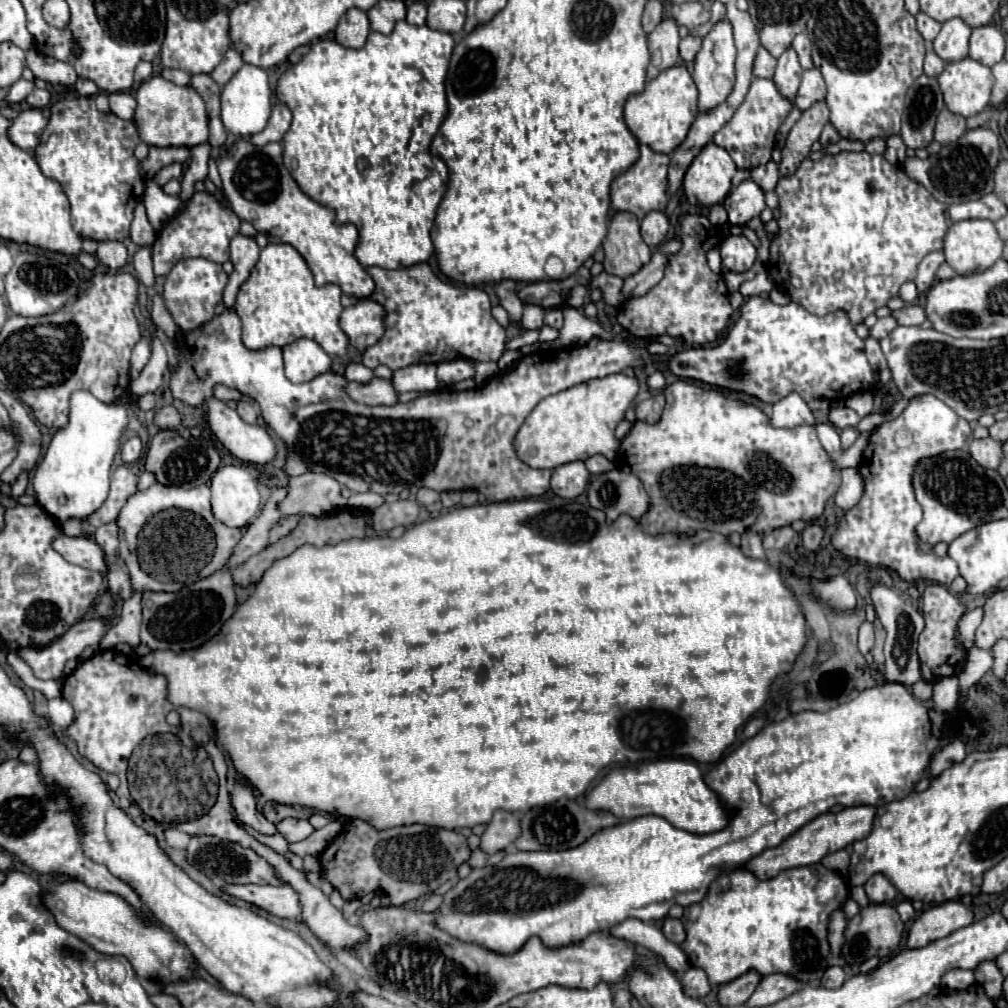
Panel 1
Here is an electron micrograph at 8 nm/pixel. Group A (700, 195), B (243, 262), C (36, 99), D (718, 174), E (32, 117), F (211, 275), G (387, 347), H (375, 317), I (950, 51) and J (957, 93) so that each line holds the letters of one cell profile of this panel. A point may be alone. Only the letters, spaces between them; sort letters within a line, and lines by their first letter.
A D
B
C
E
F
G
H
I
J

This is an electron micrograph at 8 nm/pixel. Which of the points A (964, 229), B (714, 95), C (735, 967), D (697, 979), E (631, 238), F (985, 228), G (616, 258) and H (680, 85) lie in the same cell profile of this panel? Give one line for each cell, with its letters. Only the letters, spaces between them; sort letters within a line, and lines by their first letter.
A F
B
C
D
E G
H

